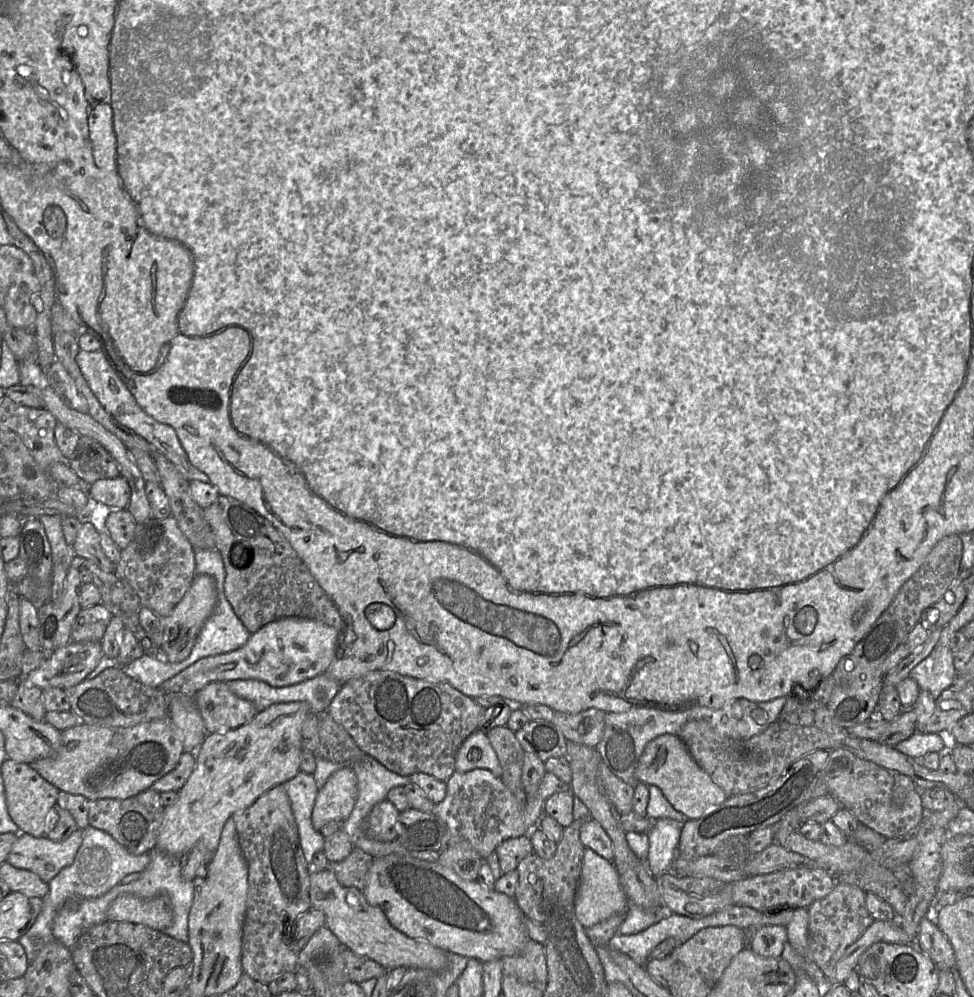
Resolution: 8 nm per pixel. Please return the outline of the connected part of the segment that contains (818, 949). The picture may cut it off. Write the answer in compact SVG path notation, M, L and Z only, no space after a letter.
M837 883L830 894L807 908L809 956L822 971L826 980L833 977L833 970L846 949L875 921L867 910L865 898L866 893L859 887Z

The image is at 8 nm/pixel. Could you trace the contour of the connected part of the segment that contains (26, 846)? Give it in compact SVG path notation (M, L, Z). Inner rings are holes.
M77 829L66 840L56 842L44 835L35 837L19 833L6 862L29 870L48 883L64 868L70 866L82 843L83 829Z

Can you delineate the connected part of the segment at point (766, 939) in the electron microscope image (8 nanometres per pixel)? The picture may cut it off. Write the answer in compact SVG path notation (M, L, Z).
M767 925L754 932L748 942L748 947L760 956L777 958L781 956L786 942L787 930L785 926Z

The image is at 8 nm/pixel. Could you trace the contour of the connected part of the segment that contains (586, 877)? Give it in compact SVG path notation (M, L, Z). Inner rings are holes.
M590 848L584 849L579 887L574 908L579 922L587 928L615 914L625 913L629 906L627 896L621 885L621 876L612 861L599 856Z

